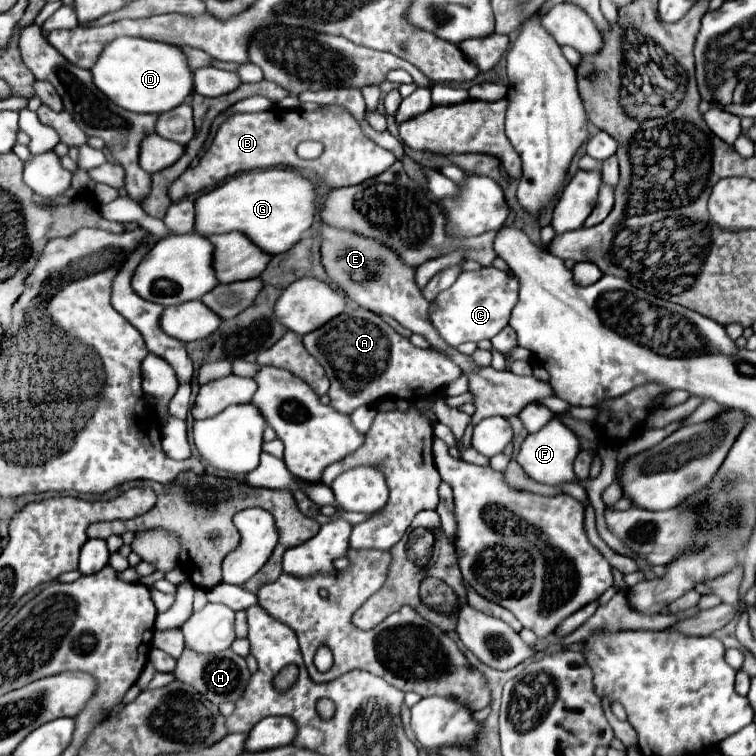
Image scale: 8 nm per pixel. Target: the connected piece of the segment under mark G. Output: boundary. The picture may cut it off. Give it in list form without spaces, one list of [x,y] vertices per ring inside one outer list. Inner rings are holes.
[[[254,170],[242,172],[196,198],[194,232],[202,236],[240,232],[262,252],[282,254],[310,228],[314,212],[316,194],[310,180],[298,176],[294,170]]]

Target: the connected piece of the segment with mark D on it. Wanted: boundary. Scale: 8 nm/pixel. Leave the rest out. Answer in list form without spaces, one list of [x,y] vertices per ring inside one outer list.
[[[116,38],[110,42],[90,68],[94,86],[104,92],[112,102],[130,112],[152,112],[162,114],[168,112],[192,94],[192,70],[180,48],[154,42],[146,38]]]

